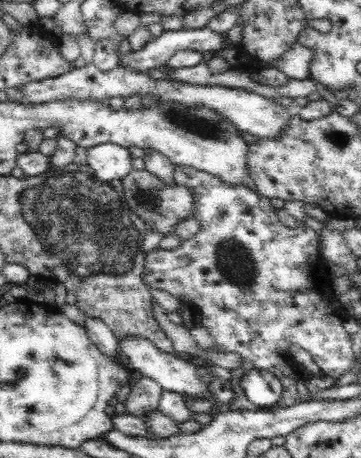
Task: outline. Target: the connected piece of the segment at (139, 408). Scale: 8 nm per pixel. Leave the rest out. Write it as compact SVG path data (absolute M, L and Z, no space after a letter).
M141 376L130 388L131 392L124 403L129 414L144 419L147 414L157 410L162 387L153 379Z

